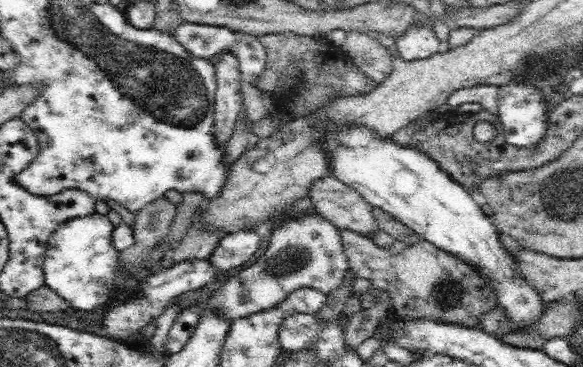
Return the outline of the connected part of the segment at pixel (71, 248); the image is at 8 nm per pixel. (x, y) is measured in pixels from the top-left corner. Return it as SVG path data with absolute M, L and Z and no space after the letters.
M92 214L60 224L49 237L43 272L45 284L76 310L104 308L114 298L115 279L120 268L119 252L113 244L113 230L107 216Z

